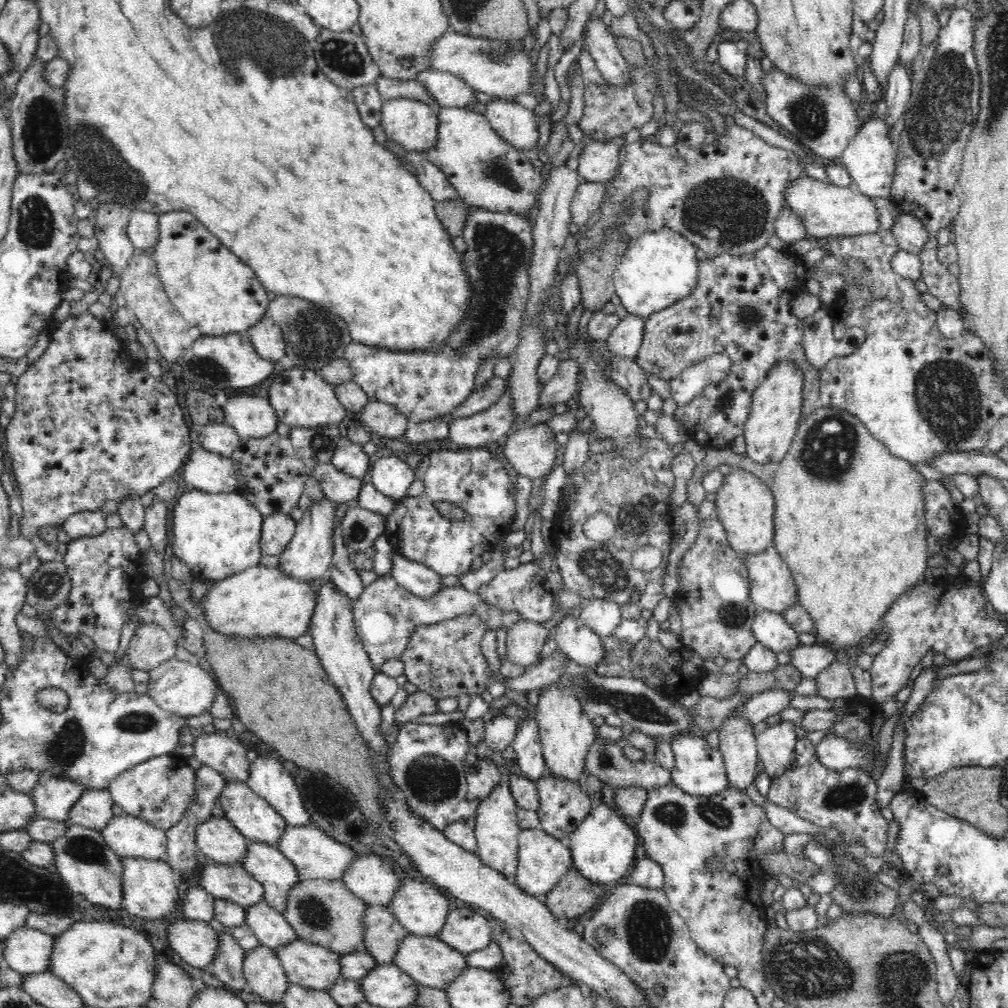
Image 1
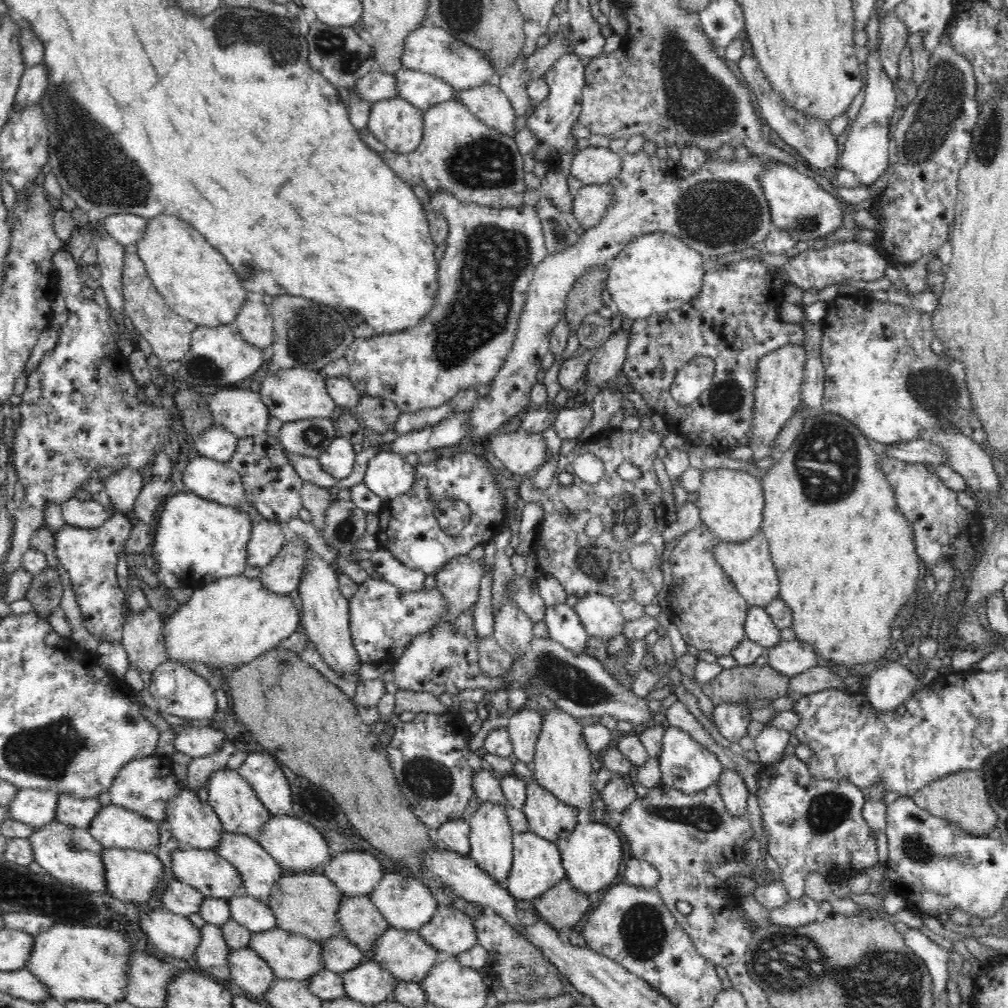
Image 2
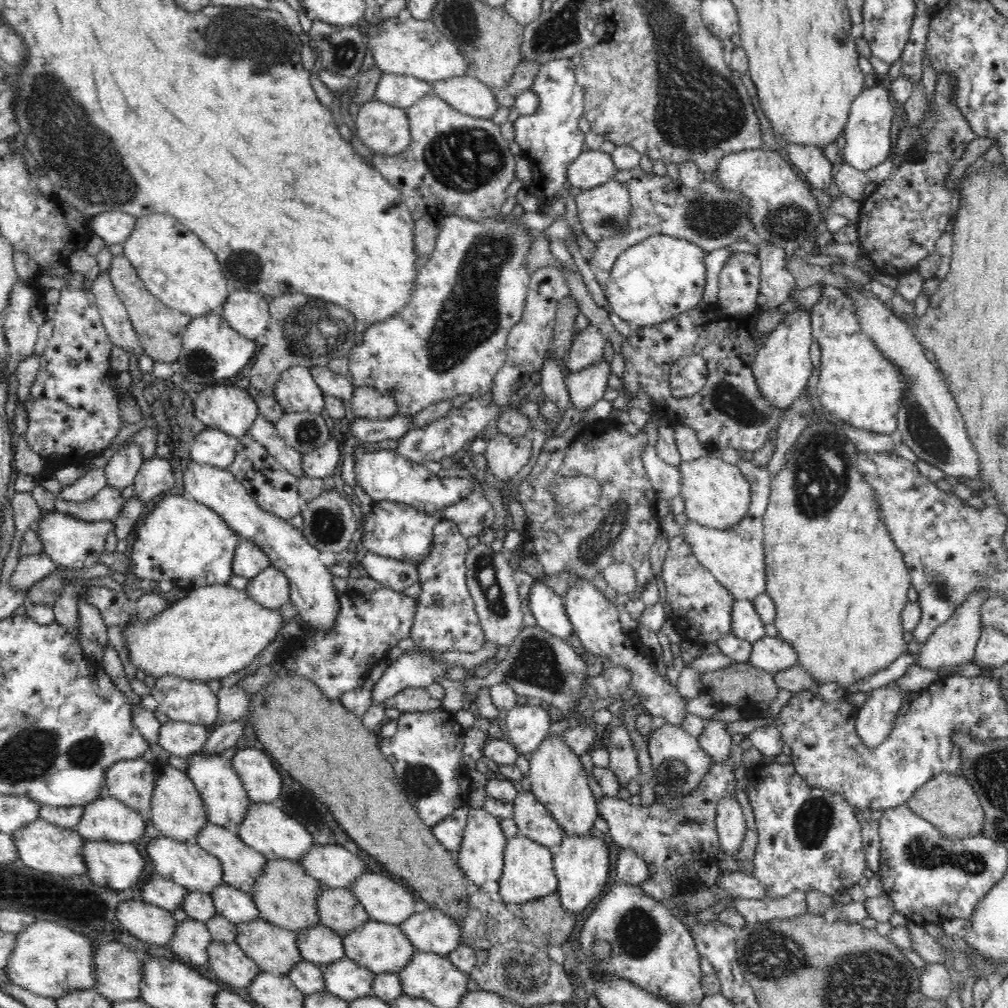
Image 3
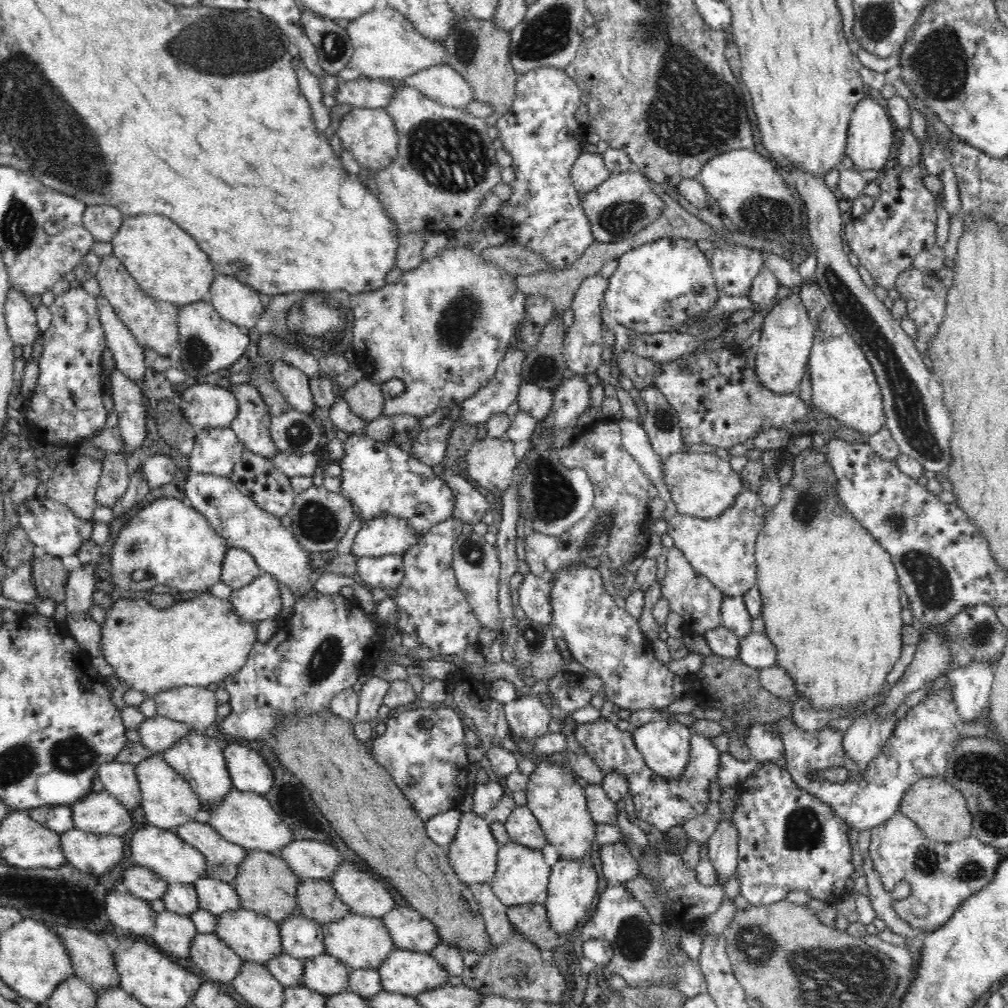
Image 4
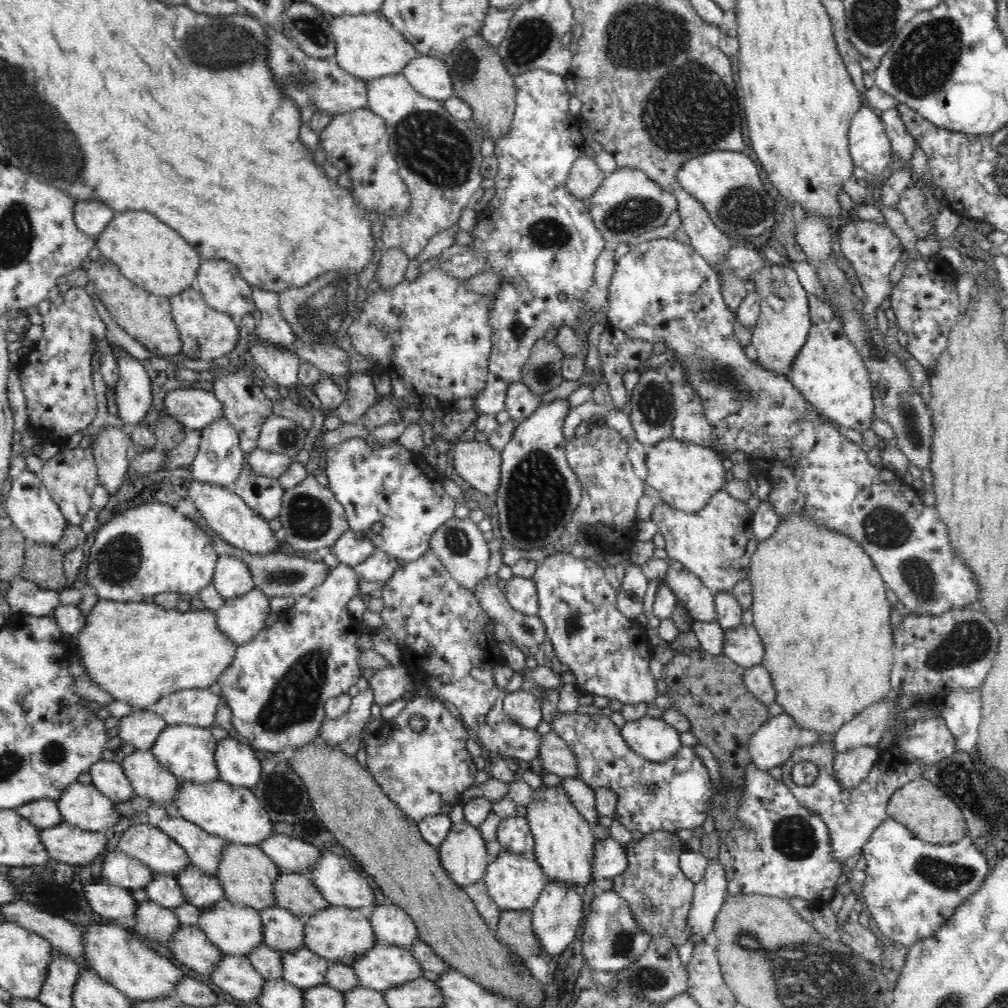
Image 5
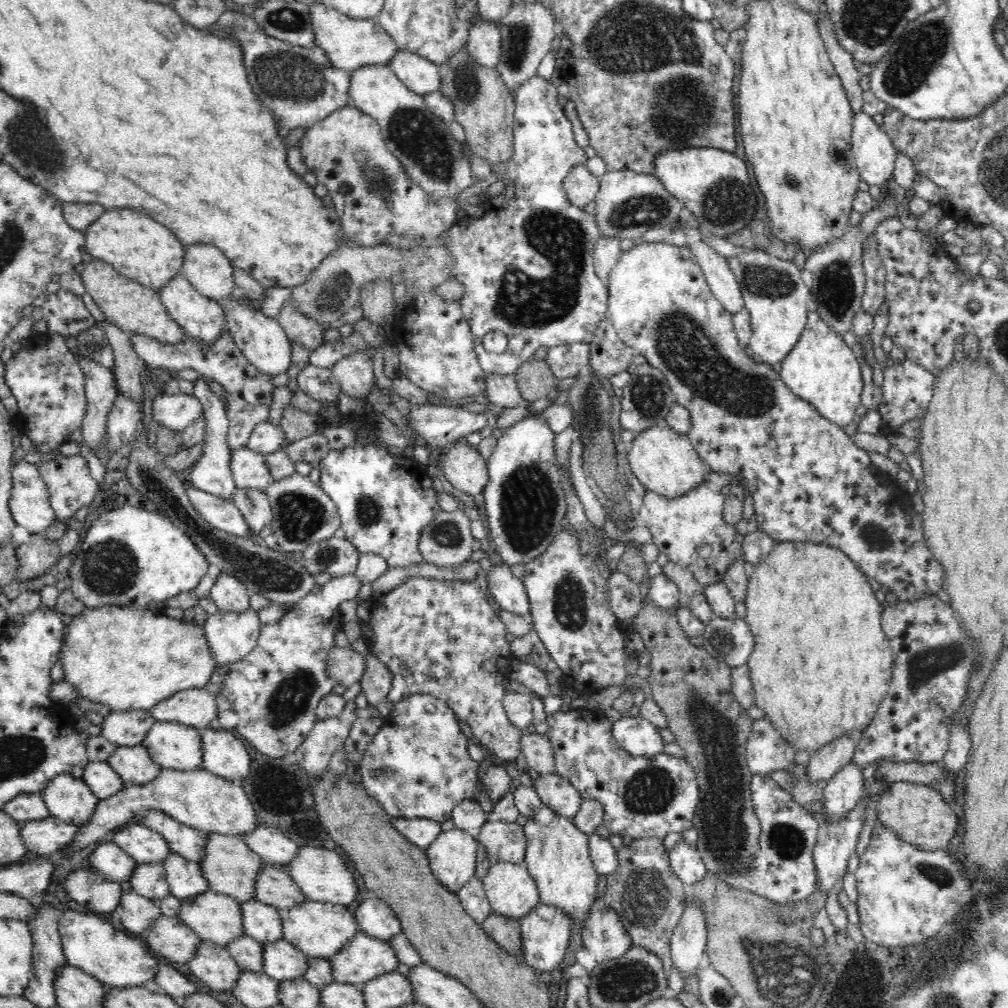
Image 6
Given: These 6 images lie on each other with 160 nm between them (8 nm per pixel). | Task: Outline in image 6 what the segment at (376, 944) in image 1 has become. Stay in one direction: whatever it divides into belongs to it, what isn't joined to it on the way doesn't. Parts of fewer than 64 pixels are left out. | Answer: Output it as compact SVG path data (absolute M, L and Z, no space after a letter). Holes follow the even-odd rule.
M262 862L254 880L254 898L278 910L292 909L304 902L304 893L296 887L285 867Z

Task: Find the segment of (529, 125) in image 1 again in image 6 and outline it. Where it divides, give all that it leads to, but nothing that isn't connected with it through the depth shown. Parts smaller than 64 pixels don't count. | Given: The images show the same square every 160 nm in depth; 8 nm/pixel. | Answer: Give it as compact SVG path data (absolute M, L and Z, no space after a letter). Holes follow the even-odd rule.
M396 48L394 56L388 60L387 64L400 82L416 94L428 94L440 88L438 65L426 58Z

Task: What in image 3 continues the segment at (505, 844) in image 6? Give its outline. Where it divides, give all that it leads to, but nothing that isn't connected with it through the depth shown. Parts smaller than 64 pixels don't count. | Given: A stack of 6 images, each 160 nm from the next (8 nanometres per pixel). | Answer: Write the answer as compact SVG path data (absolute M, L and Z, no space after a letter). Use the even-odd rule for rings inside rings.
M519 789L512 803L512 819L518 829L516 836L530 838L546 847L561 844L565 837L564 831L554 821L552 813L538 802L534 794Z

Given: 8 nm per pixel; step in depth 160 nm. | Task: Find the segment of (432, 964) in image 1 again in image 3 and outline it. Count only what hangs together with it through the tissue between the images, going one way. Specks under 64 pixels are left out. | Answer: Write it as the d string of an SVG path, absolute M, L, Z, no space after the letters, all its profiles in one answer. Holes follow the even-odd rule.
M370 920L352 932L340 934L344 945L344 956L354 961L358 966L366 967L374 974L398 973L408 962L410 956L415 953L414 945L410 943L404 931L398 925Z

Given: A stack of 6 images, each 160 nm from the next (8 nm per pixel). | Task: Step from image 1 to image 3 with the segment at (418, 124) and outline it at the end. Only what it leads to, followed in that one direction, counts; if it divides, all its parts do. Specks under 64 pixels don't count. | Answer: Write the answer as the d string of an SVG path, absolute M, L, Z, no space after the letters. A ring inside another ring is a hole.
M376 99L361 104L350 125L374 157L400 155L412 141L406 111Z

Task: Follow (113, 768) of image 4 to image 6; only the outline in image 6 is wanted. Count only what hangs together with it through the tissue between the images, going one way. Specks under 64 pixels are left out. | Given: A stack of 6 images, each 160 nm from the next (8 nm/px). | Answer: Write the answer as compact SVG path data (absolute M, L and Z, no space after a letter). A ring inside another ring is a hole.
M89 762L84 768L82 780L98 800L110 798L126 785L107 762Z

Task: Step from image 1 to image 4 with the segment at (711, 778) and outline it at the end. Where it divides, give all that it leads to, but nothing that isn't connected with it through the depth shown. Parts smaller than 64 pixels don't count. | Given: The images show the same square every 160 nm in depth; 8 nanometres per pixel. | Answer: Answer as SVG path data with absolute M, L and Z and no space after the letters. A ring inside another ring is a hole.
M657 719L637 726L630 732L634 744L639 750L641 760L653 770L654 773L664 779L676 779L683 774L687 764L688 746L690 744L691 730L684 724L670 719Z

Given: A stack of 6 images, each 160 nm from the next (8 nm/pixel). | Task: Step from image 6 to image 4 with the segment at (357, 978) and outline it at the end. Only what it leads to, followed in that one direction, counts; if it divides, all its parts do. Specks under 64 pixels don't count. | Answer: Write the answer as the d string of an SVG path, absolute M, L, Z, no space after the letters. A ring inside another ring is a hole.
M395 948L376 968L382 990L410 997L446 985L449 974L427 952Z

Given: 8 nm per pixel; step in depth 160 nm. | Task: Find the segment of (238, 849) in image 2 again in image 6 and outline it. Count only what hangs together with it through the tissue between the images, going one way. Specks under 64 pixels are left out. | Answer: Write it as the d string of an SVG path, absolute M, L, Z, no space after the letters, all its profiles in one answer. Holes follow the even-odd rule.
M148 810L145 817L139 821L140 824L160 833L172 853L200 862L204 856L204 844L206 844L206 833L182 824L165 812L159 810Z

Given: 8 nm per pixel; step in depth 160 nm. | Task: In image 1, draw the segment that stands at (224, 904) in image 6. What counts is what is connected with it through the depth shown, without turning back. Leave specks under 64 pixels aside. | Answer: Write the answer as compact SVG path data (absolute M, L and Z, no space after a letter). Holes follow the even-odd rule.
M302 939L272 948L280 959L288 982L314 990L325 990L340 977L339 953Z

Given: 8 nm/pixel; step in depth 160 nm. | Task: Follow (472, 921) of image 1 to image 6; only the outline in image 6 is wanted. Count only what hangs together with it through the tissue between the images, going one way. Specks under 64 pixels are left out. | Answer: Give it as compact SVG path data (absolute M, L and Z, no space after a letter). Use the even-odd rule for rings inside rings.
M369 894L356 903L353 912L362 932L368 936L386 941L394 934L400 934L400 921L389 906L376 896Z

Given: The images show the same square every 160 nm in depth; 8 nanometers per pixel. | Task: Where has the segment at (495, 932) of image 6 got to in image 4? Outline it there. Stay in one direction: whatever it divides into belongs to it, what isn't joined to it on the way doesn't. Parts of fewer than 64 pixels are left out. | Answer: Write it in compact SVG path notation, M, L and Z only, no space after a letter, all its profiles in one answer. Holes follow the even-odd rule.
M526 904L507 908L508 921L512 929L524 938L534 943L540 950L553 951L559 943L564 943L564 938L550 929L546 921L546 908L540 904Z

